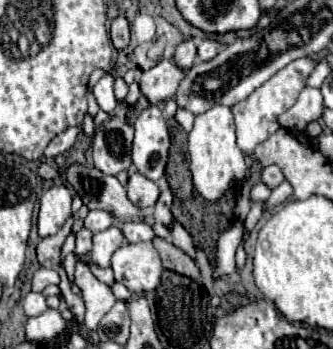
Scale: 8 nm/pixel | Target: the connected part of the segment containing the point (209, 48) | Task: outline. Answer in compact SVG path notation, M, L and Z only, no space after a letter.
M203 39L203 41L199 43L199 47L197 47L197 57L199 57L199 61L209 61L209 59L213 59L213 57L217 55L219 47L221 47L221 45L219 45L215 39Z

